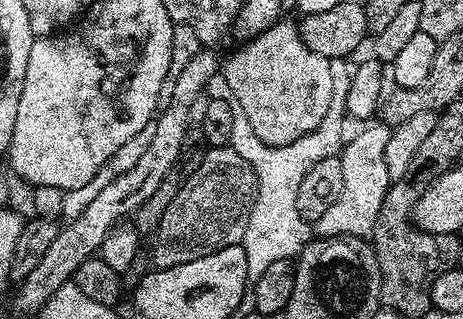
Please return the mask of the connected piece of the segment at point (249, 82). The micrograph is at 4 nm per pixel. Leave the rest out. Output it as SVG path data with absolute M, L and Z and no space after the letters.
M283 20L268 28L263 34L243 41L242 47L231 56L221 67L221 76L230 79L230 85L237 91L246 114L250 115L250 121L254 123L256 136L264 140L269 146L287 146L300 136L308 136L318 127L321 120L332 113L335 105L334 93L332 92L332 68L331 59L324 56L316 56L308 44L300 36L297 25L290 20Z

